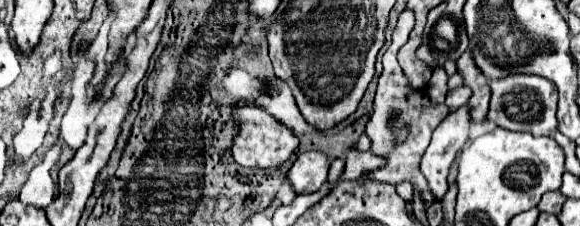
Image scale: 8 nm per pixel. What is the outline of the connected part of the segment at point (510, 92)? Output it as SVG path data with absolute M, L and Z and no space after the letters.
M510 76L504 80L492 80L490 88L492 88L492 100L488 120L496 122L500 128L514 132L530 132L534 136L548 136L558 128L556 118L558 90L550 80L538 76Z

